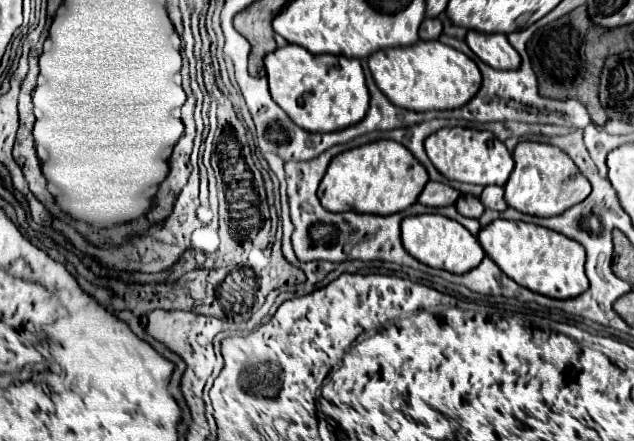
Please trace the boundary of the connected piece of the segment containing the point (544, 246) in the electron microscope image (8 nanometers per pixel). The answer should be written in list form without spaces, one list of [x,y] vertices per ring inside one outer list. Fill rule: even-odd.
[[[496,219],[490,225],[482,227],[478,233],[478,241],[486,255],[518,285],[552,297],[552,299],[568,299],[584,293],[588,289],[588,279],[584,273],[586,251],[574,239],[560,235],[552,229],[538,227],[534,223],[524,221],[506,221]]]

